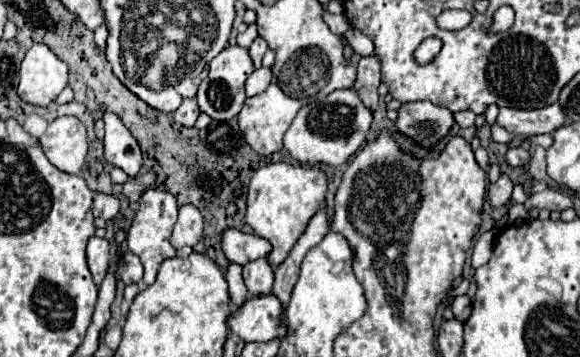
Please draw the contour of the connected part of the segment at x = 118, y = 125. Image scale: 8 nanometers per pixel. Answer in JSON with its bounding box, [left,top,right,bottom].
[102,111,142,177]

